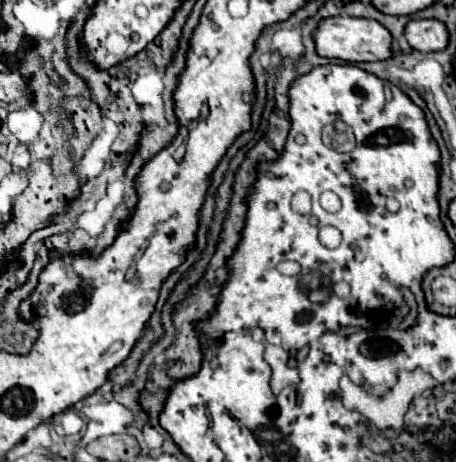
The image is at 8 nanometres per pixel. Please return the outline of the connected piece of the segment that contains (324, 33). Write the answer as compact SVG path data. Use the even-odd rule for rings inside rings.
M330 17L322 19L316 33L316 51L322 57L334 57L348 63L362 63L362 61L386 61L392 57L392 33L374 19L358 19L358 17Z

